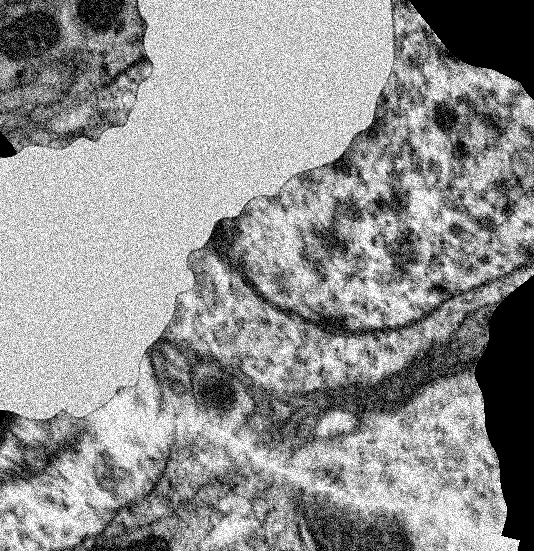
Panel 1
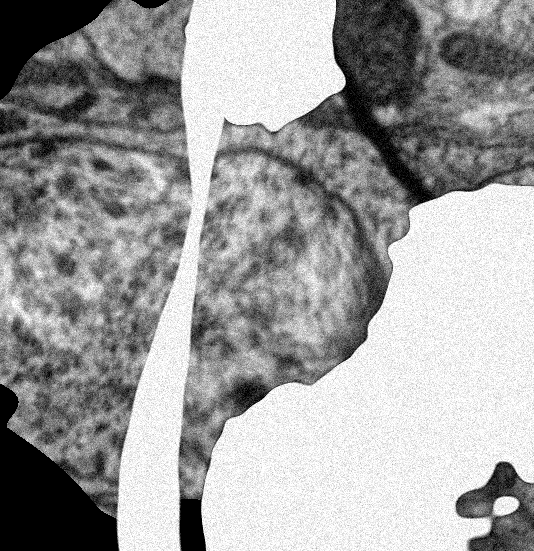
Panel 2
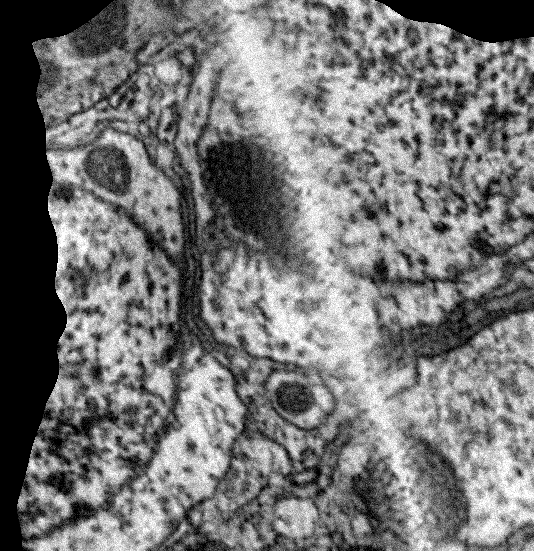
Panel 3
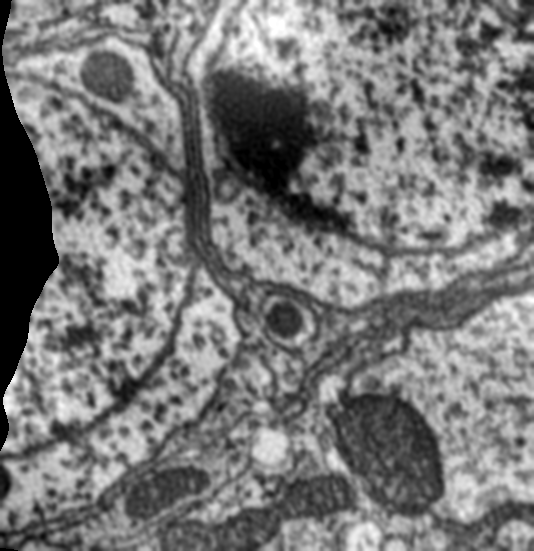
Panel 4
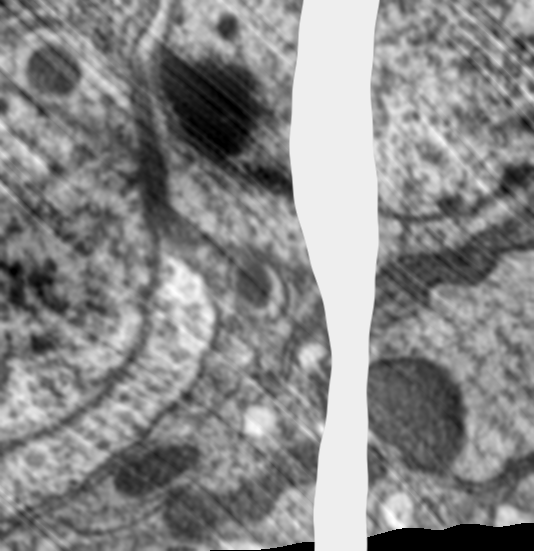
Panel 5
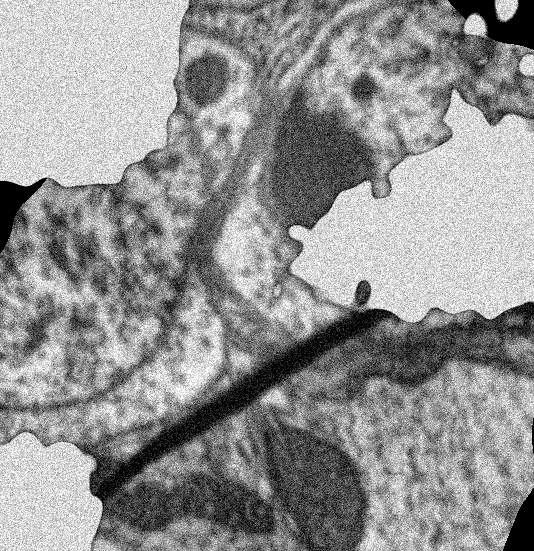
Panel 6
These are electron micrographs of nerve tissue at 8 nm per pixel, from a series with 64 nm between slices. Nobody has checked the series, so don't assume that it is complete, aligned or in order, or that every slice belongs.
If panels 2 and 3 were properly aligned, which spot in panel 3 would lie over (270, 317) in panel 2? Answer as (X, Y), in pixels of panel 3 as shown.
(346, 155)

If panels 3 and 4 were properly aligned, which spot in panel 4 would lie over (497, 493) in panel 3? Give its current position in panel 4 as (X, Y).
(479, 473)

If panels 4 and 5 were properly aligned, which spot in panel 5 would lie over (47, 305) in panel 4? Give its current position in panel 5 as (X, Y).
(2, 317)

